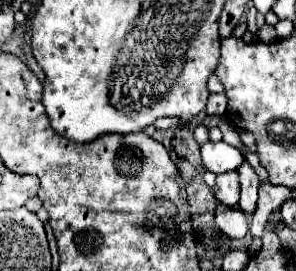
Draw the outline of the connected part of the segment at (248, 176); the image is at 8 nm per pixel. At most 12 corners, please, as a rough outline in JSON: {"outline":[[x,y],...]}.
{"outline":[[243,161],[237,169],[241,177],[243,213],[253,215],[257,203],[259,177]]}

